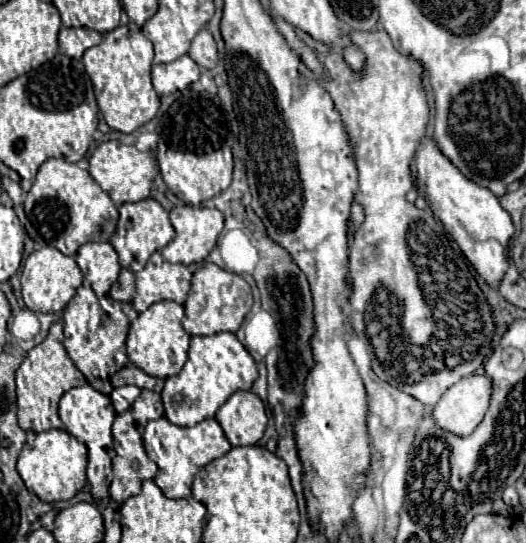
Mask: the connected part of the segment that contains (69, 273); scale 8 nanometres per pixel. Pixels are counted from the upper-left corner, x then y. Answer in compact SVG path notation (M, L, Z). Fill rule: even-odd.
M52 246L34 250L22 266L22 300L32 312L62 312L70 298L76 294L76 288L82 284L82 272L74 258L62 254Z

